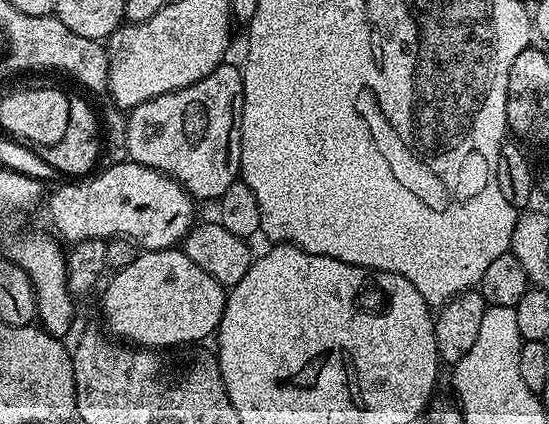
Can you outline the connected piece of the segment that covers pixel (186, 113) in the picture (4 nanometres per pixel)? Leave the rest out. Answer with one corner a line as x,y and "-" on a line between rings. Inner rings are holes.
223,63
217,65
204,79
192,83
183,89
177,89
164,95
156,95
156,99
148,99
140,103
128,113
128,158
140,163
144,167
152,167
161,173
167,173
169,177
181,183
189,191
190,196
199,202
210,201
222,197
228,187
232,187
234,181
239,180
242,164
240,163
240,151
242,150
242,71
237,64

